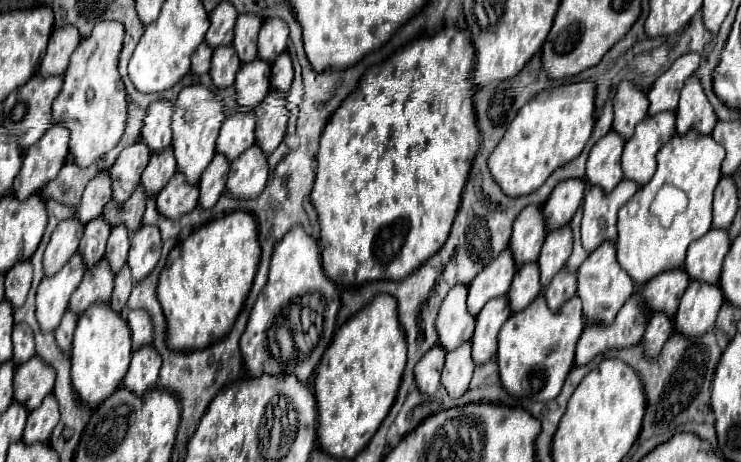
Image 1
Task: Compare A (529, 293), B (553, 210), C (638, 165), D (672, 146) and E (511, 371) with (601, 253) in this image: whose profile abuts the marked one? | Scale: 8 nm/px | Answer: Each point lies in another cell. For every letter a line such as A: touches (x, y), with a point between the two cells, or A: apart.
A: apart
B: apart
C: apart
D: touches (621, 266)
E: touches (582, 308)

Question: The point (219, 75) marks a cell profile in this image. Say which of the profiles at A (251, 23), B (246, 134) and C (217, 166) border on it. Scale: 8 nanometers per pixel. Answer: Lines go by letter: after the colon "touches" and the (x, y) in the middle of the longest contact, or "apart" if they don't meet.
A: touches (236, 53)
B: apart
C: apart

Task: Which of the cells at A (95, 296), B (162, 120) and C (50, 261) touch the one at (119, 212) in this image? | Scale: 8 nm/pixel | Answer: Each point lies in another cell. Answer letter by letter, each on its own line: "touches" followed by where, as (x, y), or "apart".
A: apart
B: apart
C: apart

